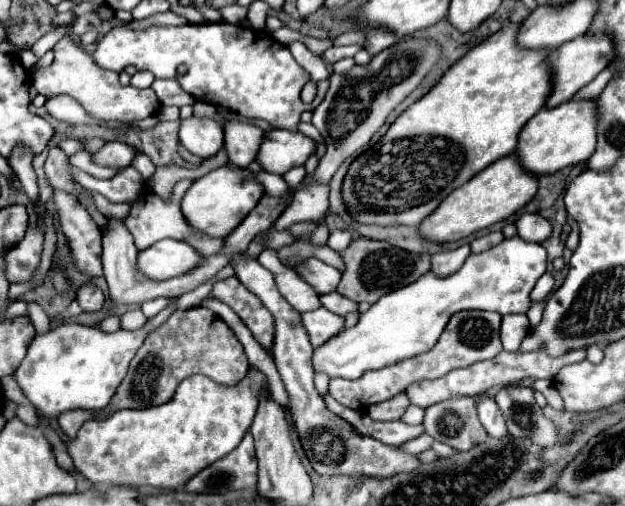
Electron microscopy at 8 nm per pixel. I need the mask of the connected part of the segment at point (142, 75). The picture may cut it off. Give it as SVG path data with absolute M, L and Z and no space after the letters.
M137 72L133 78L131 78L131 86L137 86L137 88L147 88L153 84L153 74L151 72Z

